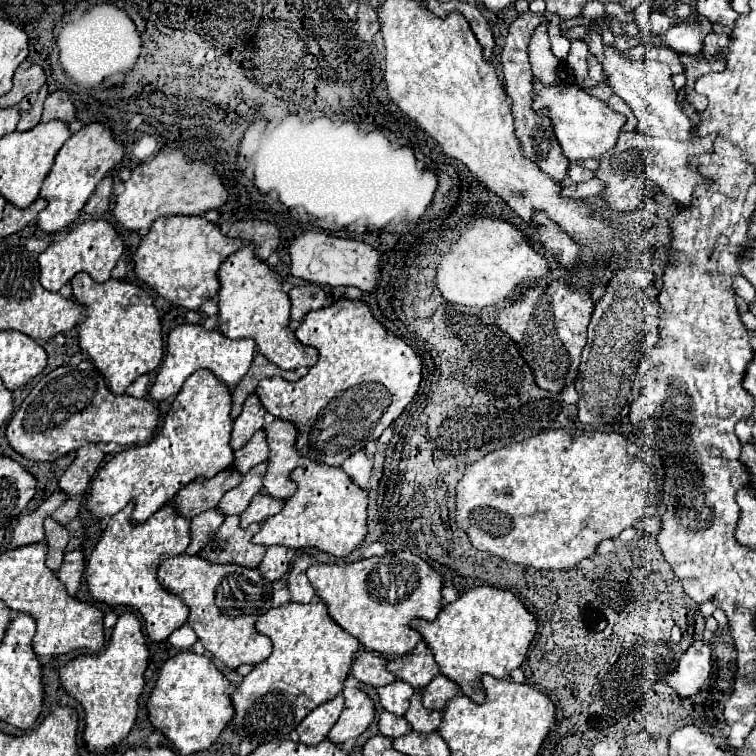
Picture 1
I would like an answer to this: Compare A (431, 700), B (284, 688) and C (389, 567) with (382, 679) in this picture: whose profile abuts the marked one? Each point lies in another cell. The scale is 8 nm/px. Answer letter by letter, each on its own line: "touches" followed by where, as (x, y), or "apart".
A: apart
B: touches (350, 666)
C: touches (377, 652)

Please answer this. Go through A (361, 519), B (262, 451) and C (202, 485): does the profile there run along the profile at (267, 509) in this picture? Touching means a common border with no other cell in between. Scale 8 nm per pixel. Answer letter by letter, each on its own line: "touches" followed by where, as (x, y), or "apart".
A: touches (275, 513)
B: apart
C: apart

